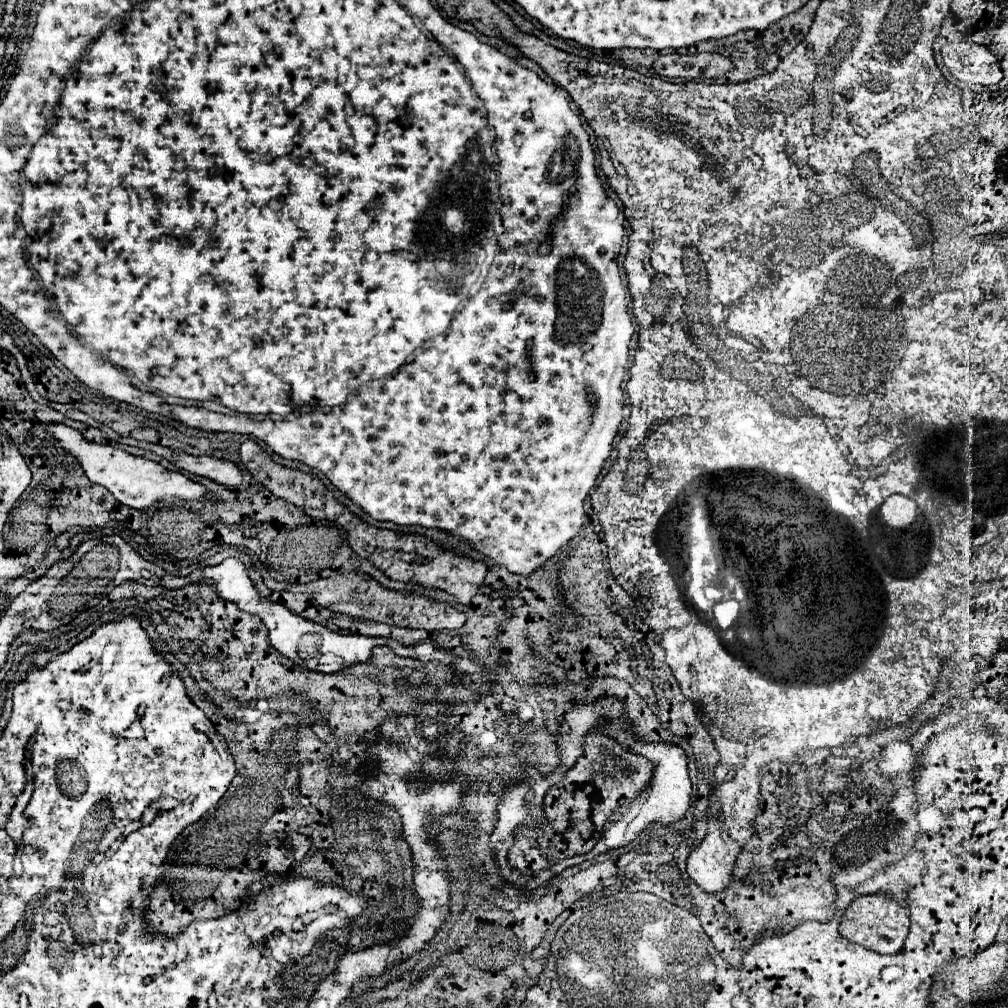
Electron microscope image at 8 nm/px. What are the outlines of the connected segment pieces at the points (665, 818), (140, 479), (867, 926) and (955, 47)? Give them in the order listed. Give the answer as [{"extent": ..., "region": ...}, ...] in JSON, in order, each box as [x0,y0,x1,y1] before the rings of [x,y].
[{"extent":[512,742,692,888],"region":[[[620,742],[620,746],[632,754],[638,754],[638,756],[644,756],[652,762],[652,768],[654,768],[654,778],[652,778],[652,784],[648,790],[640,792],[634,802],[628,802],[624,806],[618,808],[618,812],[624,812],[624,816],[614,816],[606,822],[606,830],[604,830],[604,836],[602,836],[602,842],[606,844],[598,844],[594,850],[586,852],[586,854],[578,854],[578,856],[572,856],[572,858],[564,858],[560,862],[556,862],[554,866],[548,866],[548,868],[542,868],[540,872],[536,872],[532,878],[524,878],[520,876],[516,870],[512,870],[512,882],[518,884],[520,888],[538,888],[538,886],[544,886],[552,876],[556,876],[558,872],[562,872],[564,868],[568,866],[574,866],[574,864],[580,864],[584,860],[592,860],[596,858],[598,854],[604,854],[606,850],[610,848],[622,848],[626,844],[630,844],[632,840],[636,840],[636,836],[644,831],[644,828],[650,824],[650,822],[662,822],[662,824],[672,824],[680,818],[684,818],[684,814],[688,812],[690,808],[690,794],[692,794],[692,786],[690,786],[690,776],[688,776],[688,758],[684,754],[682,748],[674,746],[674,744],[664,744],[664,742],[656,742],[656,744],[646,744],[646,742],[632,742],[630,746]]]},{"extent":[44,424,208,510],"region":[[[46,424],[44,426],[48,434],[52,434],[64,450],[72,452],[86,476],[94,482],[94,484],[100,484],[104,488],[108,488],[112,492],[112,496],[120,502],[120,504],[126,504],[130,508],[136,508],[136,510],[144,510],[148,506],[152,506],[154,502],[158,500],[164,500],[164,498],[182,498],[182,500],[204,500],[204,496],[208,494],[208,490],[202,486],[202,484],[196,484],[192,480],[188,480],[184,474],[180,472],[170,472],[166,468],[162,468],[160,464],[152,462],[152,460],[144,460],[144,458],[138,458],[138,456],[132,456],[120,448],[114,448],[114,446],[108,446],[108,444],[94,444],[94,442],[86,442],[78,430],[72,430],[70,426],[64,426],[64,424]]]},{"extent":[840,892,908,954],"region":[[[878,892],[878,894],[868,894],[868,896],[858,896],[854,898],[848,908],[844,910],[840,918],[840,934],[864,948],[870,948],[878,954],[896,954],[900,952],[904,938],[908,934],[908,908],[904,904],[894,902],[892,896]]]},{"extent":[940,40,1002,86],"region":[[[970,40],[950,42],[940,52],[950,74],[966,84],[994,86],[1002,80],[1002,68],[986,46],[976,46]]]}]

